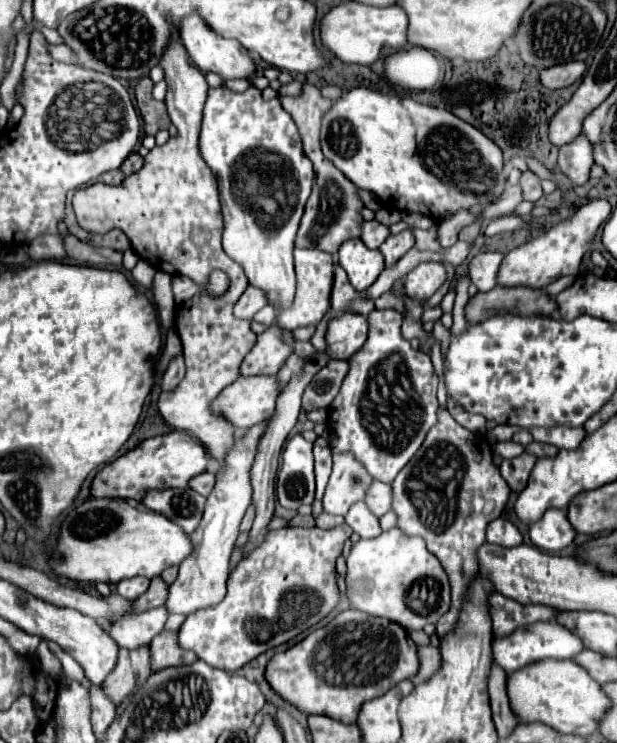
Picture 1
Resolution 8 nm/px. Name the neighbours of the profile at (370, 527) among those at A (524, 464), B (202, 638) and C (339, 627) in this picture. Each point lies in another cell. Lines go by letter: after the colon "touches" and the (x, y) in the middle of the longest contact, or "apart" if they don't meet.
A: apart
B: touches (350, 528)
C: apart

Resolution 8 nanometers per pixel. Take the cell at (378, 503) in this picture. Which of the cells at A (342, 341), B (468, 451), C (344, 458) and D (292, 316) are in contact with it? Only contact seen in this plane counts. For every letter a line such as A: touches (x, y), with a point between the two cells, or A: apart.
A: apart
B: touches (391, 496)
C: touches (367, 491)
D: apart

